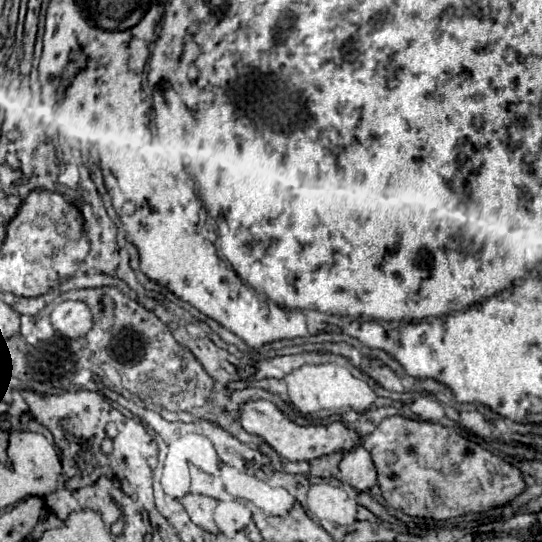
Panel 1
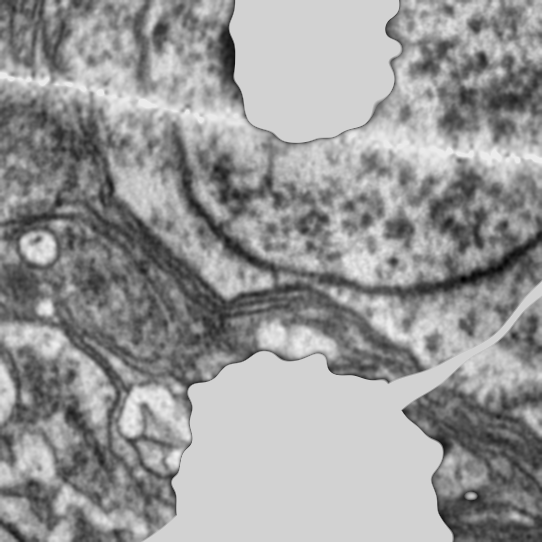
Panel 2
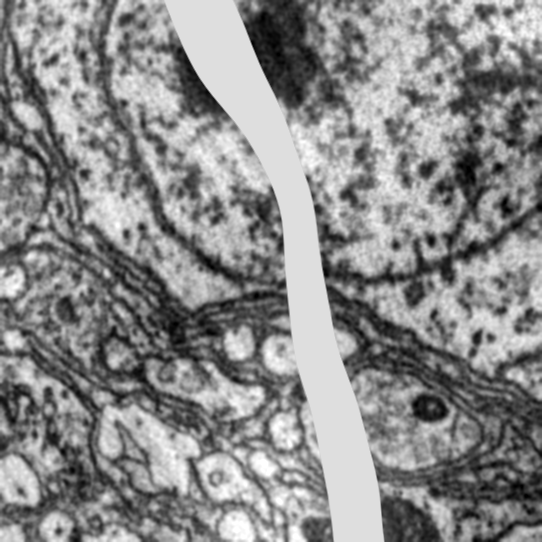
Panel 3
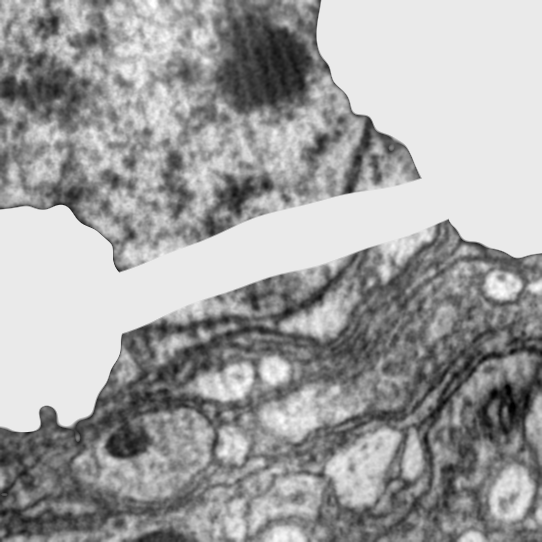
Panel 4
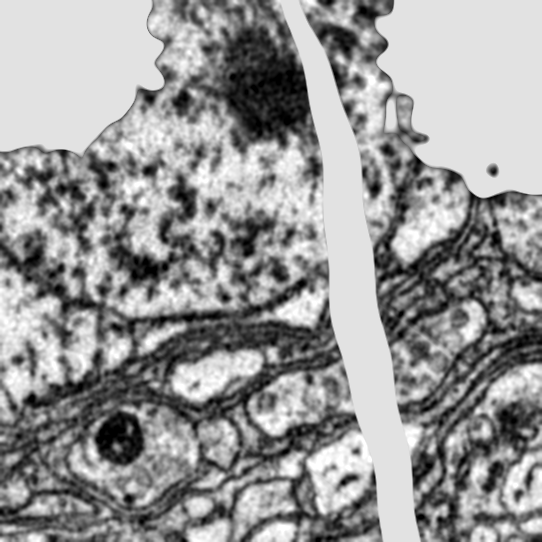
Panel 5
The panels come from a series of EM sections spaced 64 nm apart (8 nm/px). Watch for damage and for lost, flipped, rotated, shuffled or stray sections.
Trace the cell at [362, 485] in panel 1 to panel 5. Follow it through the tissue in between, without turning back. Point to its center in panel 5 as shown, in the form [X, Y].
[220, 440]

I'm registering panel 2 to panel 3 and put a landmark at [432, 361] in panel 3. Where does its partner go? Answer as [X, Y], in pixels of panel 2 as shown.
[439, 395]

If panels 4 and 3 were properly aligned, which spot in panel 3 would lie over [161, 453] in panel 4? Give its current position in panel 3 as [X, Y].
[394, 419]

